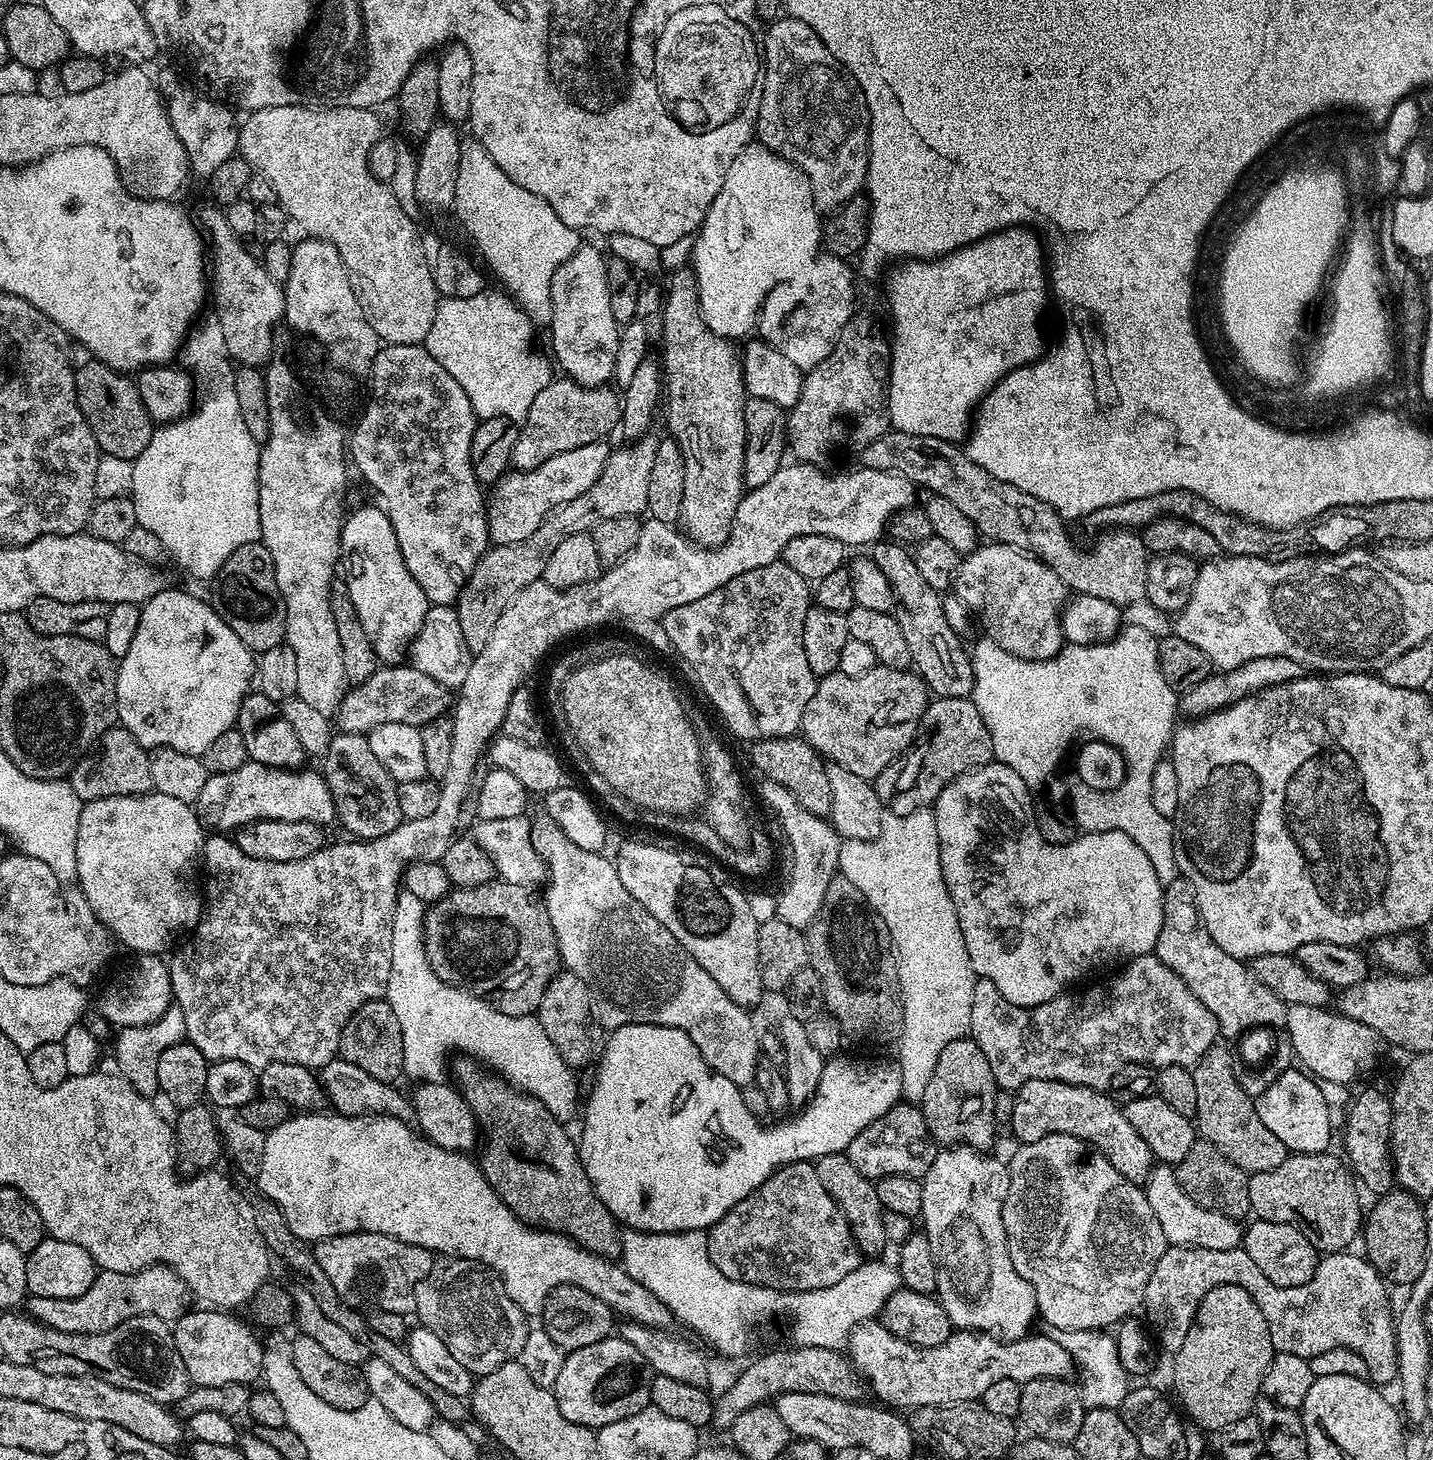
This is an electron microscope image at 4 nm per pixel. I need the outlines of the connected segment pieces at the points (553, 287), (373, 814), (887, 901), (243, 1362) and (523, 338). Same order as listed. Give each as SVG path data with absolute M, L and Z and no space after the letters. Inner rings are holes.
M588 242L581 243L574 255L566 258L550 282L550 302L552 303L552 352L556 355L555 363L565 377L577 380L586 388L604 386L613 379L616 370L616 355L620 341L621 325L618 323L617 309L612 309L612 288L608 285L608 264L604 261L605 253Z
M335 733L327 754L322 758L322 764L324 766L320 770L334 798L337 821L349 831L351 837L373 840L390 834L403 823L396 780L390 778L389 771L371 751L365 733Z
M920 808L905 816L888 814L881 819L880 832L873 840L844 840L840 846L838 872L862 890L864 901L880 915L882 922L886 922L886 930L890 930L900 979L900 1001L904 1007L895 1045L895 1055L902 1070L902 1097L908 1102L919 1102L926 1094L930 1074L938 1064L938 1054L942 1054L950 1042L969 1035L970 1002L978 979L970 954L966 954L966 938L962 938L962 926L958 926L958 910L954 910L954 902L942 878L935 811Z
M189 1310L184 1316L178 1317L171 1325L172 1337L176 1343L178 1354L182 1354L182 1362L188 1371L188 1379L196 1386L226 1386L226 1382L238 1382L251 1385L252 1380L259 1381L262 1376L262 1340L259 1340L242 1321L239 1315L228 1310Z
M485 290L474 294L474 298L441 299L423 346L466 390L477 418L501 416L519 426L530 414L538 390L554 378L554 368L542 357L532 356L528 347L532 344L534 325L521 308L500 292Z

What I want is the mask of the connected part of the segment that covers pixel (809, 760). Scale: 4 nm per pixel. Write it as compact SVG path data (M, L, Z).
M799 735L779 736L778 738L770 738L769 740L758 740L751 745L752 748L752 764L761 773L763 779L773 780L782 786L786 786L786 790L790 790L790 794L794 794L794 798L803 808L810 810L810 814L818 814L827 817L830 813L830 780L828 778L828 764L820 753L815 752L808 744L808 741Z

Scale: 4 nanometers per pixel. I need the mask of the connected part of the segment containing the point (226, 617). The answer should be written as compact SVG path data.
M262 542L238 546L238 550L222 562L210 584L212 608L253 654L274 650L274 646L285 643L286 606L274 578L274 558L270 558L270 550L266 550Z

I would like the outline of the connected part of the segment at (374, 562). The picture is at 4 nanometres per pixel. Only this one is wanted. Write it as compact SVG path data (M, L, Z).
M356 508L344 517L340 528L340 558L342 579L350 590L350 602L358 610L358 619L370 646L374 646L377 661L396 666L409 655L412 639L418 634L430 607L422 586L414 582L406 562L402 562L402 550L398 550L398 538L394 526L384 509Z

